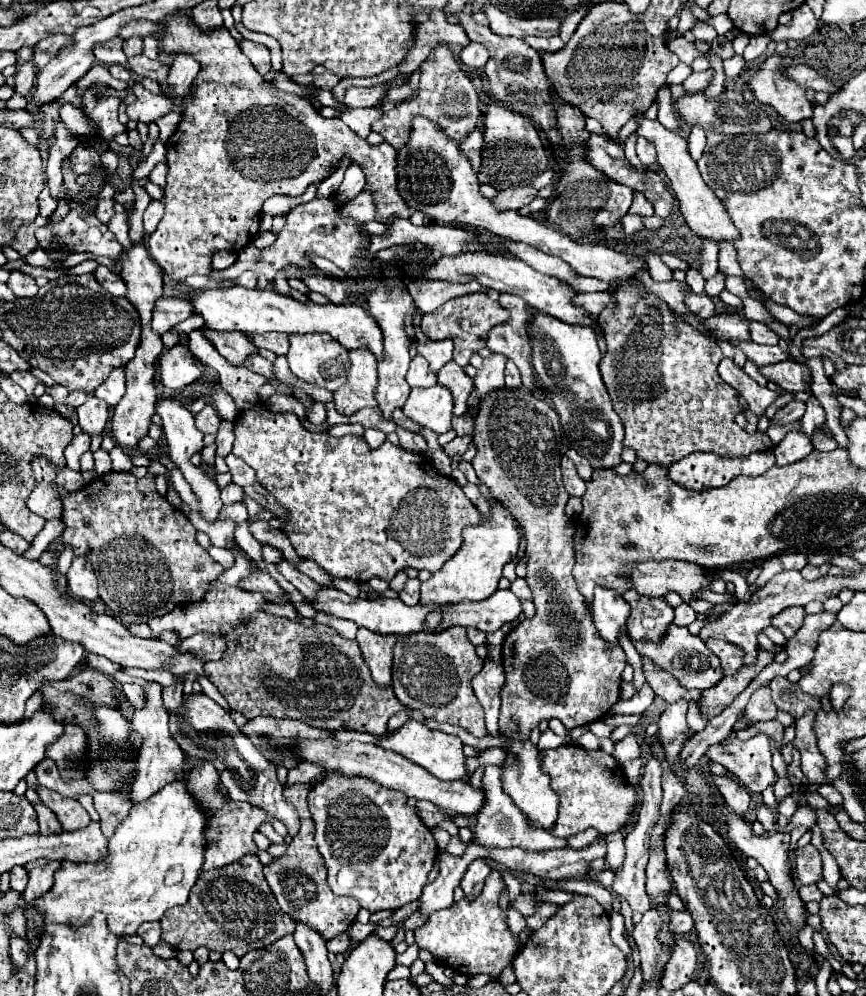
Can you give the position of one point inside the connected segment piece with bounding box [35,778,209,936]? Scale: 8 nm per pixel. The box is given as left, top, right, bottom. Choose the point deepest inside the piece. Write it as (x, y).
(155, 856)

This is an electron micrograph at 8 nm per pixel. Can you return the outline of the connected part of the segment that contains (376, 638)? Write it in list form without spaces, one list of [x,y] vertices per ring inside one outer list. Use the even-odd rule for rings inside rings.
[[[359,628],[357,632],[357,642],[363,652],[363,658],[369,664],[373,680],[379,686],[391,686],[391,660],[395,640],[397,636],[381,636],[363,628]]]

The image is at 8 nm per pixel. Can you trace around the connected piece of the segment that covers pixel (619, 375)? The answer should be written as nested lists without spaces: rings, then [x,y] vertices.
[[[641,282],[621,284],[615,292],[615,298],[619,306],[615,310],[605,310],[599,316],[599,324],[607,340],[607,352],[601,358],[599,366],[607,392],[613,400],[613,408],[621,416],[621,422],[625,426],[623,446],[633,448],[635,454],[645,462],[659,466],[671,466],[691,452],[733,454],[733,458],[737,458],[749,456],[753,452],[773,450],[767,434],[747,434],[735,424],[735,420],[729,432],[729,402],[713,404],[713,396],[729,396],[729,384],[725,384],[717,376],[717,366],[723,360],[723,352],[715,340],[673,318],[669,306],[657,296],[647,294]]]

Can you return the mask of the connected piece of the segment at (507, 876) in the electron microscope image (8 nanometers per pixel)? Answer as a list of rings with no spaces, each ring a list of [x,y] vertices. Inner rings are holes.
[[[501,872],[503,880],[507,882],[507,890],[509,890],[509,900],[515,900],[521,894],[521,882],[511,874],[511,872]]]

